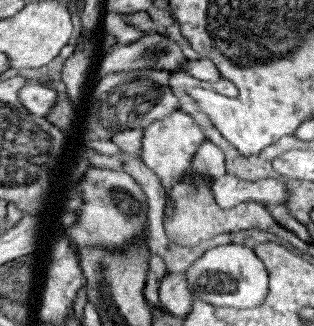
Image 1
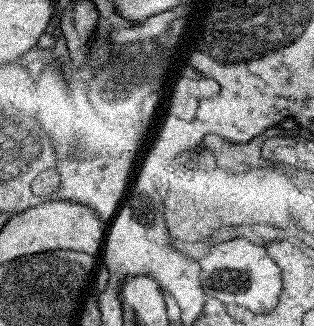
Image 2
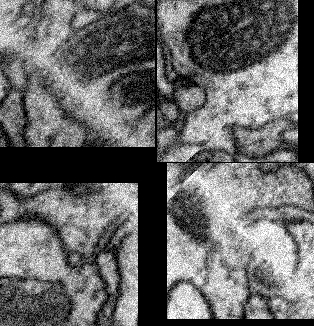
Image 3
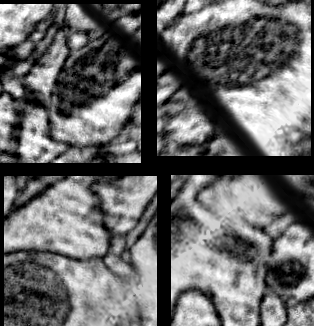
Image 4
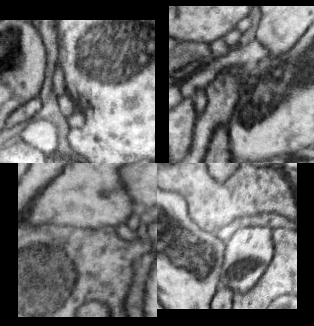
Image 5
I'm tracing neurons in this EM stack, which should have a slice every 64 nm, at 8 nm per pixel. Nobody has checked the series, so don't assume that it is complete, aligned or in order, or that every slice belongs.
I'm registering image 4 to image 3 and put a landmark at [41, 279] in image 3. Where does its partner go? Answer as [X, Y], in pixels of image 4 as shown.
[69, 256]

